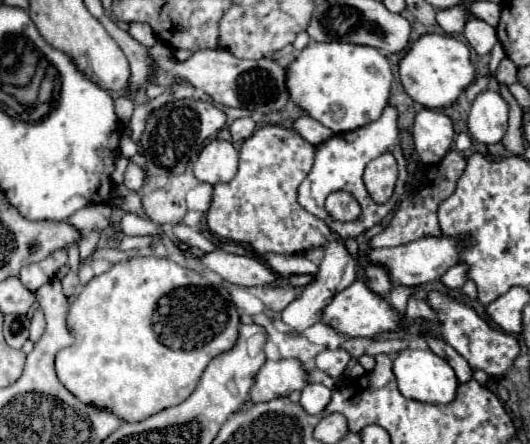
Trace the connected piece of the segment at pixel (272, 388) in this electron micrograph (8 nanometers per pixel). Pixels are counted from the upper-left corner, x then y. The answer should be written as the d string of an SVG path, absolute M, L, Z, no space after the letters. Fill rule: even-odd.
M266 360L250 390L252 402L268 402L302 390L308 384L308 372L300 360Z

